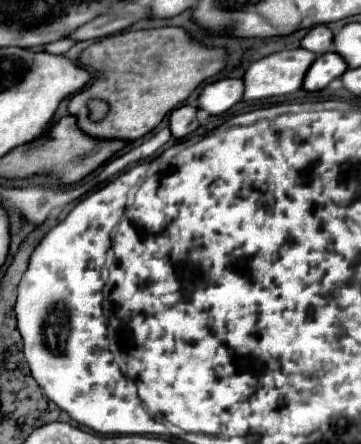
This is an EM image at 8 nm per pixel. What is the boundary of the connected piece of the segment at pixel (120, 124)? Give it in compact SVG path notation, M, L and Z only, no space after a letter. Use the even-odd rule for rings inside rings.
M185 28L131 30L109 36L81 54L81 62L97 68L103 78L75 94L69 102L69 112L77 116L81 130L93 138L137 140L151 132L165 114L185 102L199 84L217 76L227 66L227 56L225 48L197 42ZM89 100L107 102L109 112L103 120L89 116Z

